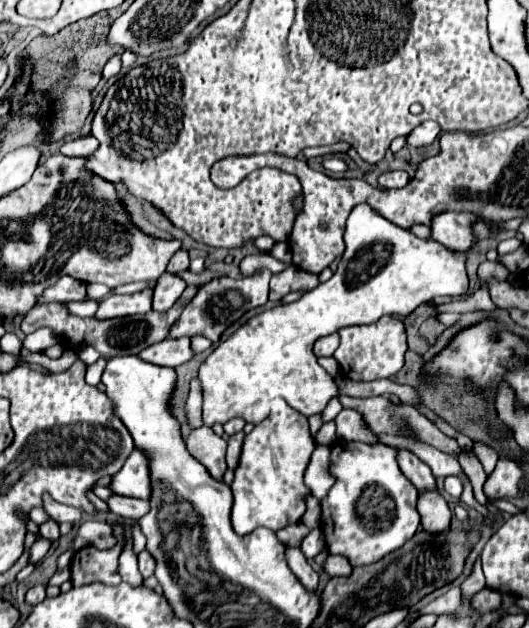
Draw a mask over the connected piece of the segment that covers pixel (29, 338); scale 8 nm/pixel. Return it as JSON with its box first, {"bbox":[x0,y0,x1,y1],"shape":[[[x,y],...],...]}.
{"bbox":[23,329,59,351],"shape":[[[37,329],[35,333],[25,335],[25,339],[23,339],[23,347],[29,351],[45,351],[55,343],[59,343],[59,341],[55,339],[51,329]]]}

